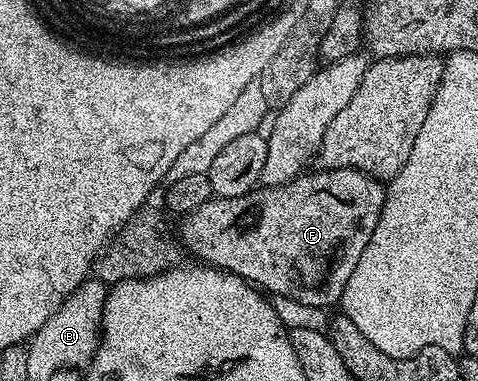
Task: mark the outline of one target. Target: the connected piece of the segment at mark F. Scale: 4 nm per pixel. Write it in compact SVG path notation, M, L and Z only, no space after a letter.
M350 167L316 170L277 187L258 186L243 197L209 199L180 220L180 246L198 255L202 264L238 275L270 296L282 295L305 307L340 304L343 289L347 289L347 281L351 281L351 273L355 273L355 265L359 265L359 257L363 257L375 225L379 225L387 187L382 180Z

